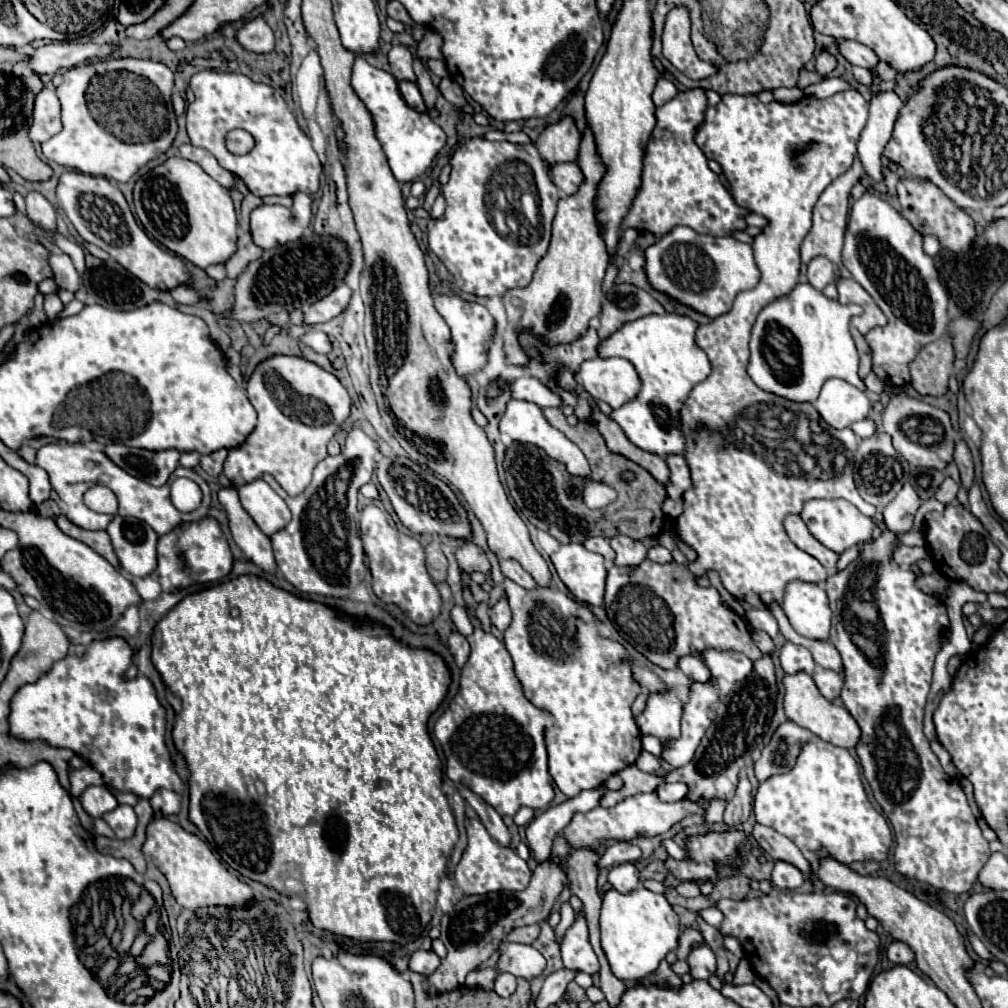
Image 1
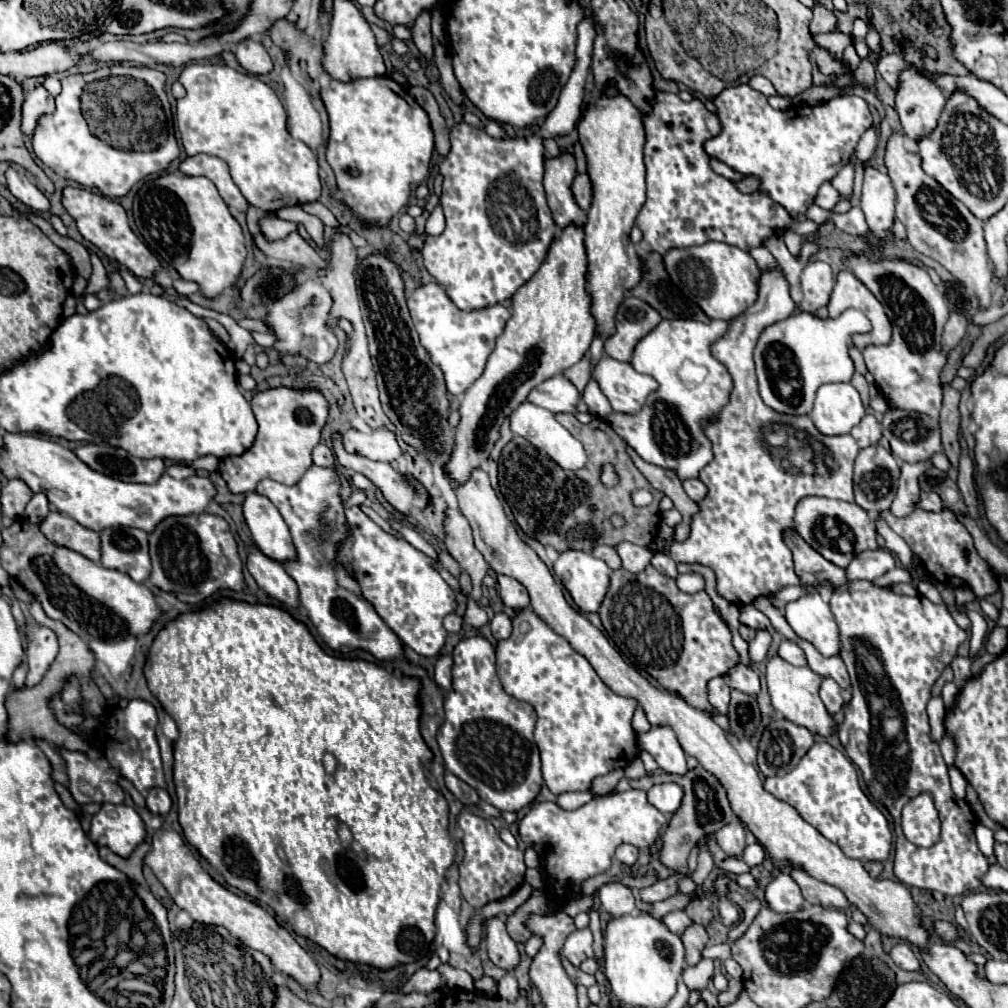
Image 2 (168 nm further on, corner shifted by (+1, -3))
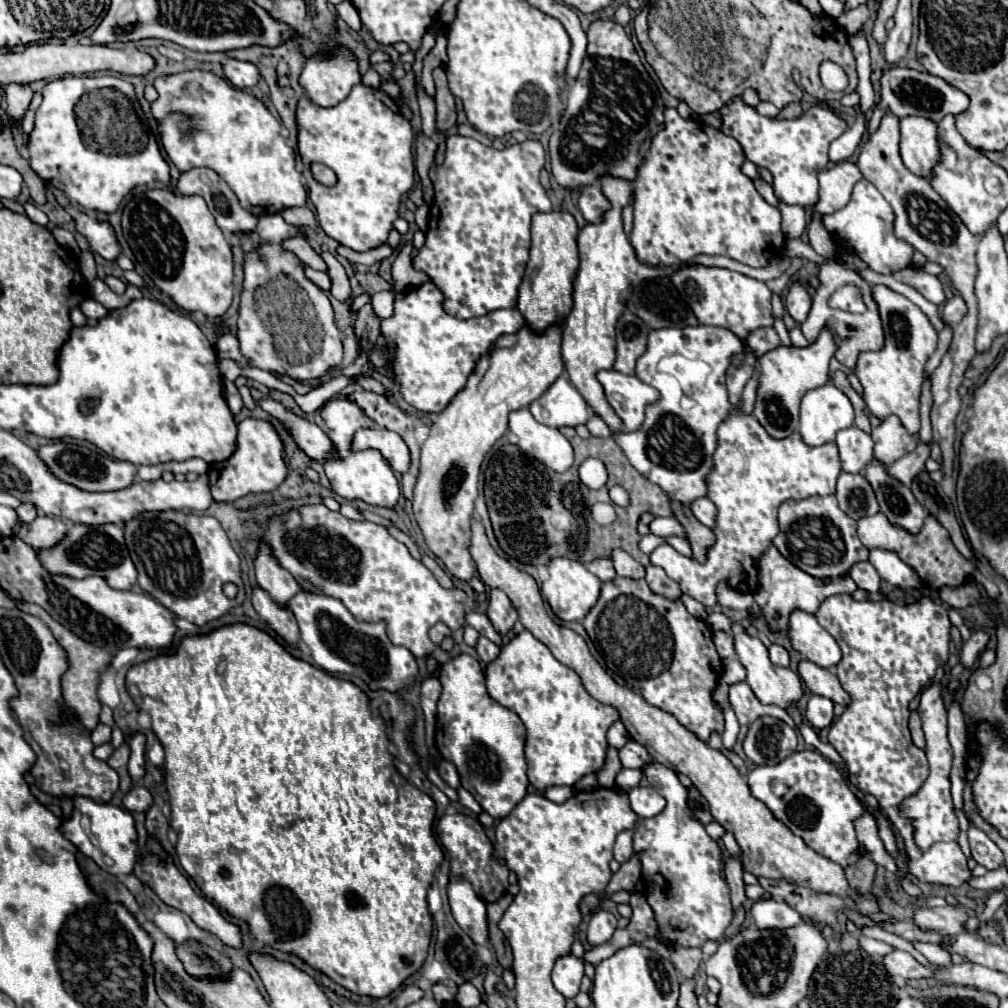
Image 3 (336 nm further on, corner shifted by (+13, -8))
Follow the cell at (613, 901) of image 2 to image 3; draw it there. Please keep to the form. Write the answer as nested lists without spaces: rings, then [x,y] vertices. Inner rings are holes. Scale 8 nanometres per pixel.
[[[604,908],[596,910],[588,924],[588,944],[592,946],[604,944],[606,940],[612,938],[614,930],[616,930],[616,916]]]

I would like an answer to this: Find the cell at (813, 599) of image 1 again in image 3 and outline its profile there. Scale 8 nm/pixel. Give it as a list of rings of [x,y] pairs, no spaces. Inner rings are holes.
[[[794,610],[790,614],[786,636],[794,650],[822,668],[832,668],[842,658],[836,640],[816,622],[814,614],[808,614],[804,610]]]

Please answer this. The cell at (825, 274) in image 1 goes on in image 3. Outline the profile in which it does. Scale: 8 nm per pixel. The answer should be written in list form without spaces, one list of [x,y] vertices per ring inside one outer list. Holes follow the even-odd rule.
[[[798,280],[790,286],[788,296],[786,296],[786,308],[798,324],[802,324],[808,318],[808,312],[812,308],[812,296],[810,296],[808,284],[804,280]]]

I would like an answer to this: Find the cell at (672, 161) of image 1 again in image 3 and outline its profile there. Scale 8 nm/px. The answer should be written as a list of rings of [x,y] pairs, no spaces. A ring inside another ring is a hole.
[[[666,108],[664,110],[664,128],[652,138],[652,144],[650,144],[650,150],[646,154],[646,158],[640,162],[638,166],[638,176],[632,180],[632,190],[634,190],[634,230],[630,234],[630,244],[634,246],[634,252],[636,252],[636,258],[642,262],[642,264],[648,264],[648,266],[654,266],[658,268],[660,262],[662,266],[660,268],[666,268],[666,266],[672,266],[672,264],[678,264],[682,260],[690,260],[694,256],[700,256],[700,254],[722,254],[722,256],[728,256],[732,260],[738,260],[742,264],[748,264],[748,266],[766,266],[772,258],[780,256],[782,248],[784,248],[784,234],[780,230],[780,212],[770,206],[754,188],[752,180],[746,178],[742,172],[740,172],[740,164],[744,162],[744,154],[742,154],[742,148],[740,144],[722,134],[720,130],[712,128],[712,126],[706,126],[698,120],[692,120],[692,118],[682,118],[676,108]]]

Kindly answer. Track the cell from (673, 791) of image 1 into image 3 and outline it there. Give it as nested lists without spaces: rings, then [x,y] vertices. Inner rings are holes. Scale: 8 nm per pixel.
[[[636,786],[628,792],[632,810],[640,816],[640,818],[652,818],[658,812],[664,810],[666,800],[658,794],[658,790],[654,790],[652,786]]]

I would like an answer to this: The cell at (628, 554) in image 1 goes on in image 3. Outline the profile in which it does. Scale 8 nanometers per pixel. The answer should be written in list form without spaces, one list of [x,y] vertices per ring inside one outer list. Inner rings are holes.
[[[616,548],[612,552],[612,562],[616,568],[618,576],[626,576],[626,578],[644,578],[644,566],[638,564],[626,550]]]

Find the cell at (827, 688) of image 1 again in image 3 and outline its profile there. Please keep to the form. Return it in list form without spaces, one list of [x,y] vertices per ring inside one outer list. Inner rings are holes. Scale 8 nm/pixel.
[[[812,694],[810,700],[808,700],[808,710],[806,710],[806,718],[808,722],[814,726],[814,728],[826,728],[832,724],[834,720],[834,712],[832,712],[834,704],[832,700],[824,698],[824,696],[818,696],[818,694]]]

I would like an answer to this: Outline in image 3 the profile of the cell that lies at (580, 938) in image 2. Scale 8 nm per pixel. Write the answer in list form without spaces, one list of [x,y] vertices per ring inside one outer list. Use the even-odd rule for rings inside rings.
[[[572,952],[560,956],[552,970],[554,988],[564,998],[574,998],[578,994],[582,976],[584,976],[584,962],[580,958],[576,958]]]

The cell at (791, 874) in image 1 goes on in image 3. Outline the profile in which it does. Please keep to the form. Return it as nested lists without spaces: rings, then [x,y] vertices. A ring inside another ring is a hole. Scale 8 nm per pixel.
[[[772,896],[754,902],[750,912],[758,928],[786,928],[796,926],[802,920],[794,908],[790,908],[784,900],[776,900]]]

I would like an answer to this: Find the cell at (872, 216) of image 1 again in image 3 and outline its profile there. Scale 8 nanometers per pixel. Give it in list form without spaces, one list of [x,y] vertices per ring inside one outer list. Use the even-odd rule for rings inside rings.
[[[872,286],[872,296],[878,304],[886,344],[878,352],[862,352],[856,364],[856,376],[864,386],[864,402],[876,418],[896,414],[910,434],[920,430],[920,392],[924,382],[924,364],[934,354],[938,344],[938,332],[928,316],[912,304],[906,296],[890,290],[888,286]]]

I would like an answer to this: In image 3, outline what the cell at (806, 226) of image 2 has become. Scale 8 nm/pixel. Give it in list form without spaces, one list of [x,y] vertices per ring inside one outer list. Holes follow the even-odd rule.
[[[840,162],[820,172],[818,180],[820,190],[818,190],[818,202],[814,204],[814,212],[826,216],[846,206],[854,184],[862,180],[862,172],[852,162]]]

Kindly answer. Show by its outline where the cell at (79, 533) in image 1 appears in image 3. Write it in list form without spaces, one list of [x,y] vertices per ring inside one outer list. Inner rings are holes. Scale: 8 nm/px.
[[[38,516],[34,522],[22,526],[18,532],[18,538],[22,538],[26,544],[30,544],[36,550],[50,550],[60,540],[64,540],[68,534],[68,526],[60,518],[50,516]]]

